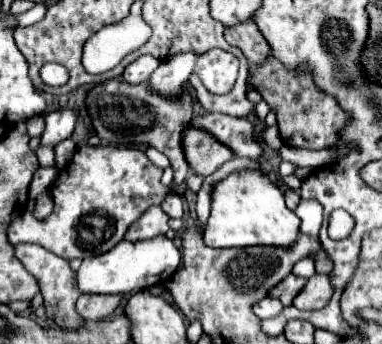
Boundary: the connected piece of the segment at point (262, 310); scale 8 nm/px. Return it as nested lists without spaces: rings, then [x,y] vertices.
[[[267,296],[267,298],[253,304],[253,312],[259,318],[271,318],[271,316],[279,314],[281,308],[283,308],[283,304],[277,298],[271,298],[271,296]]]

